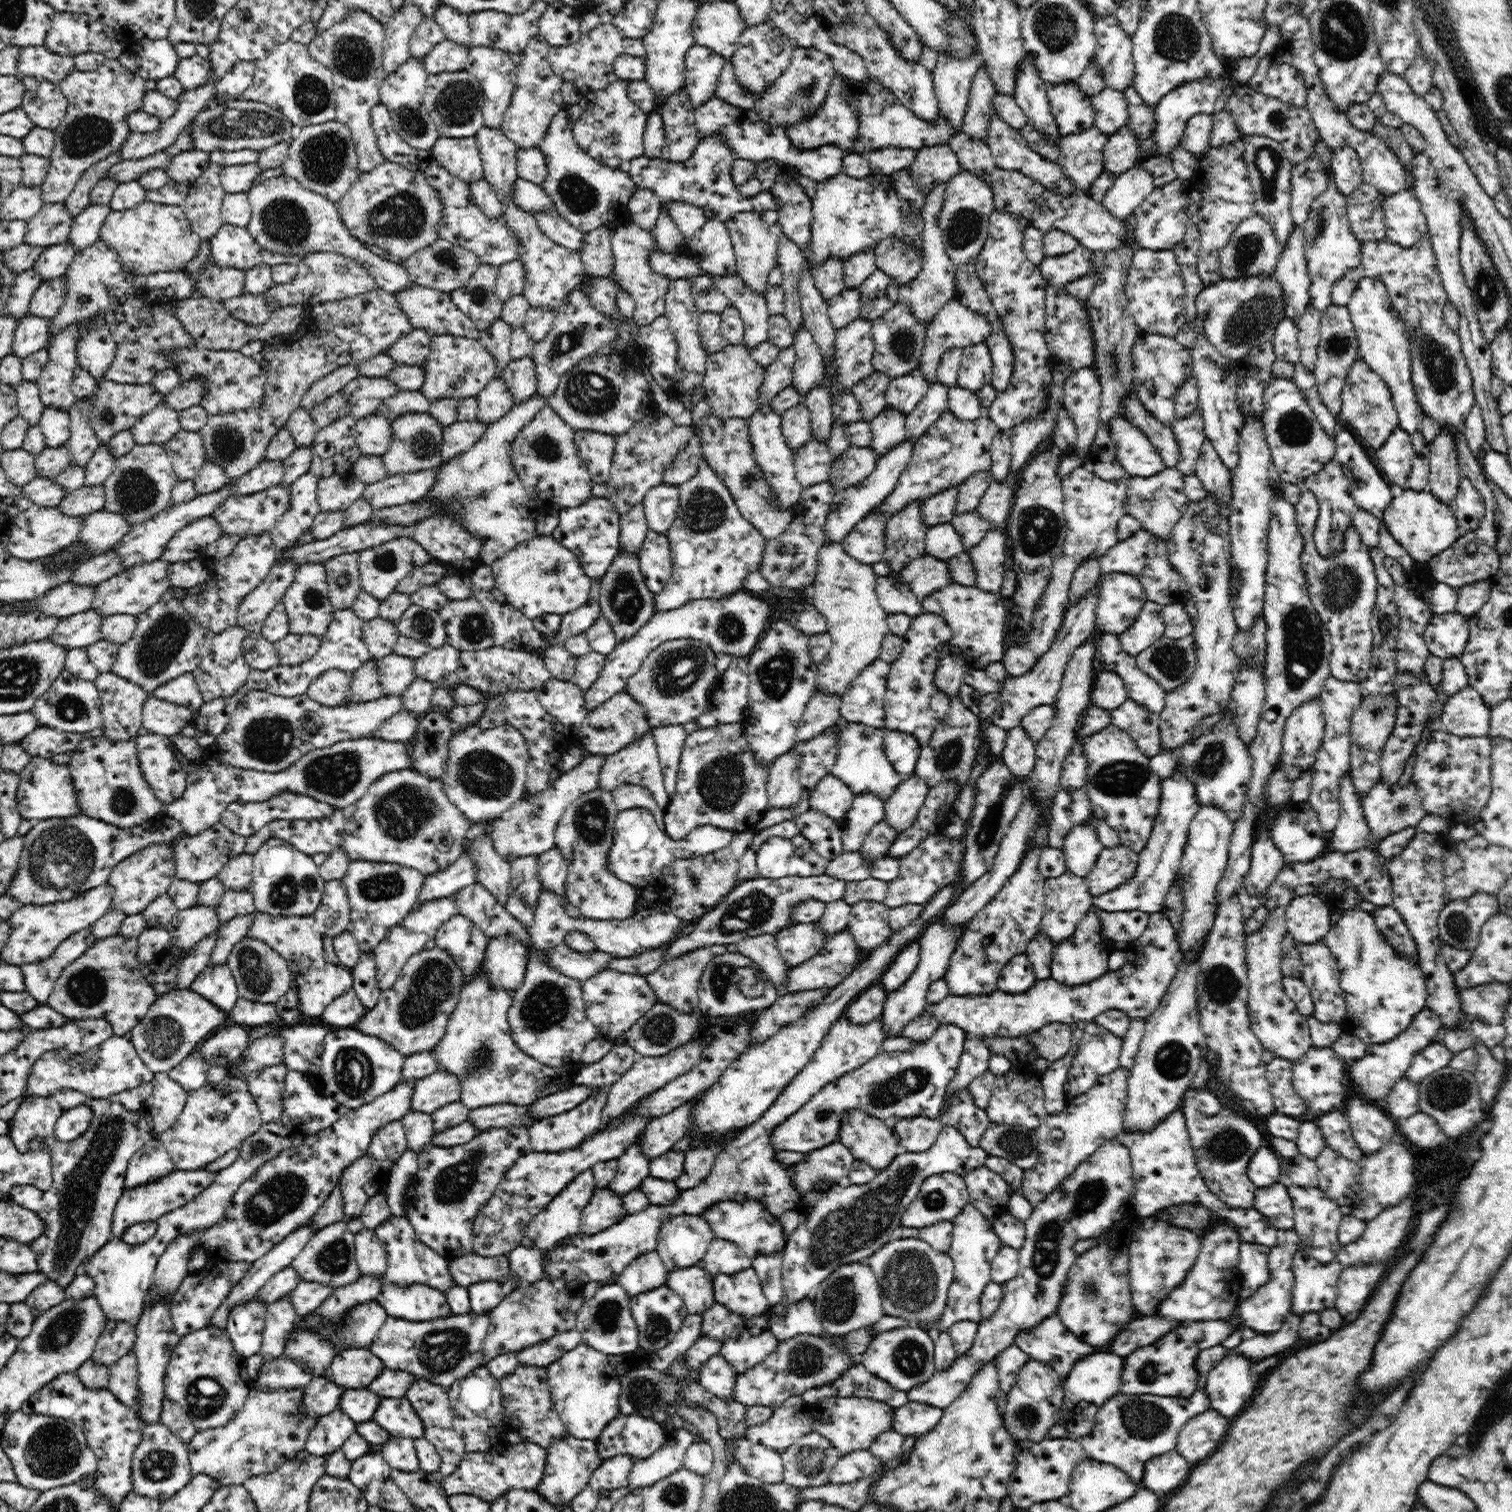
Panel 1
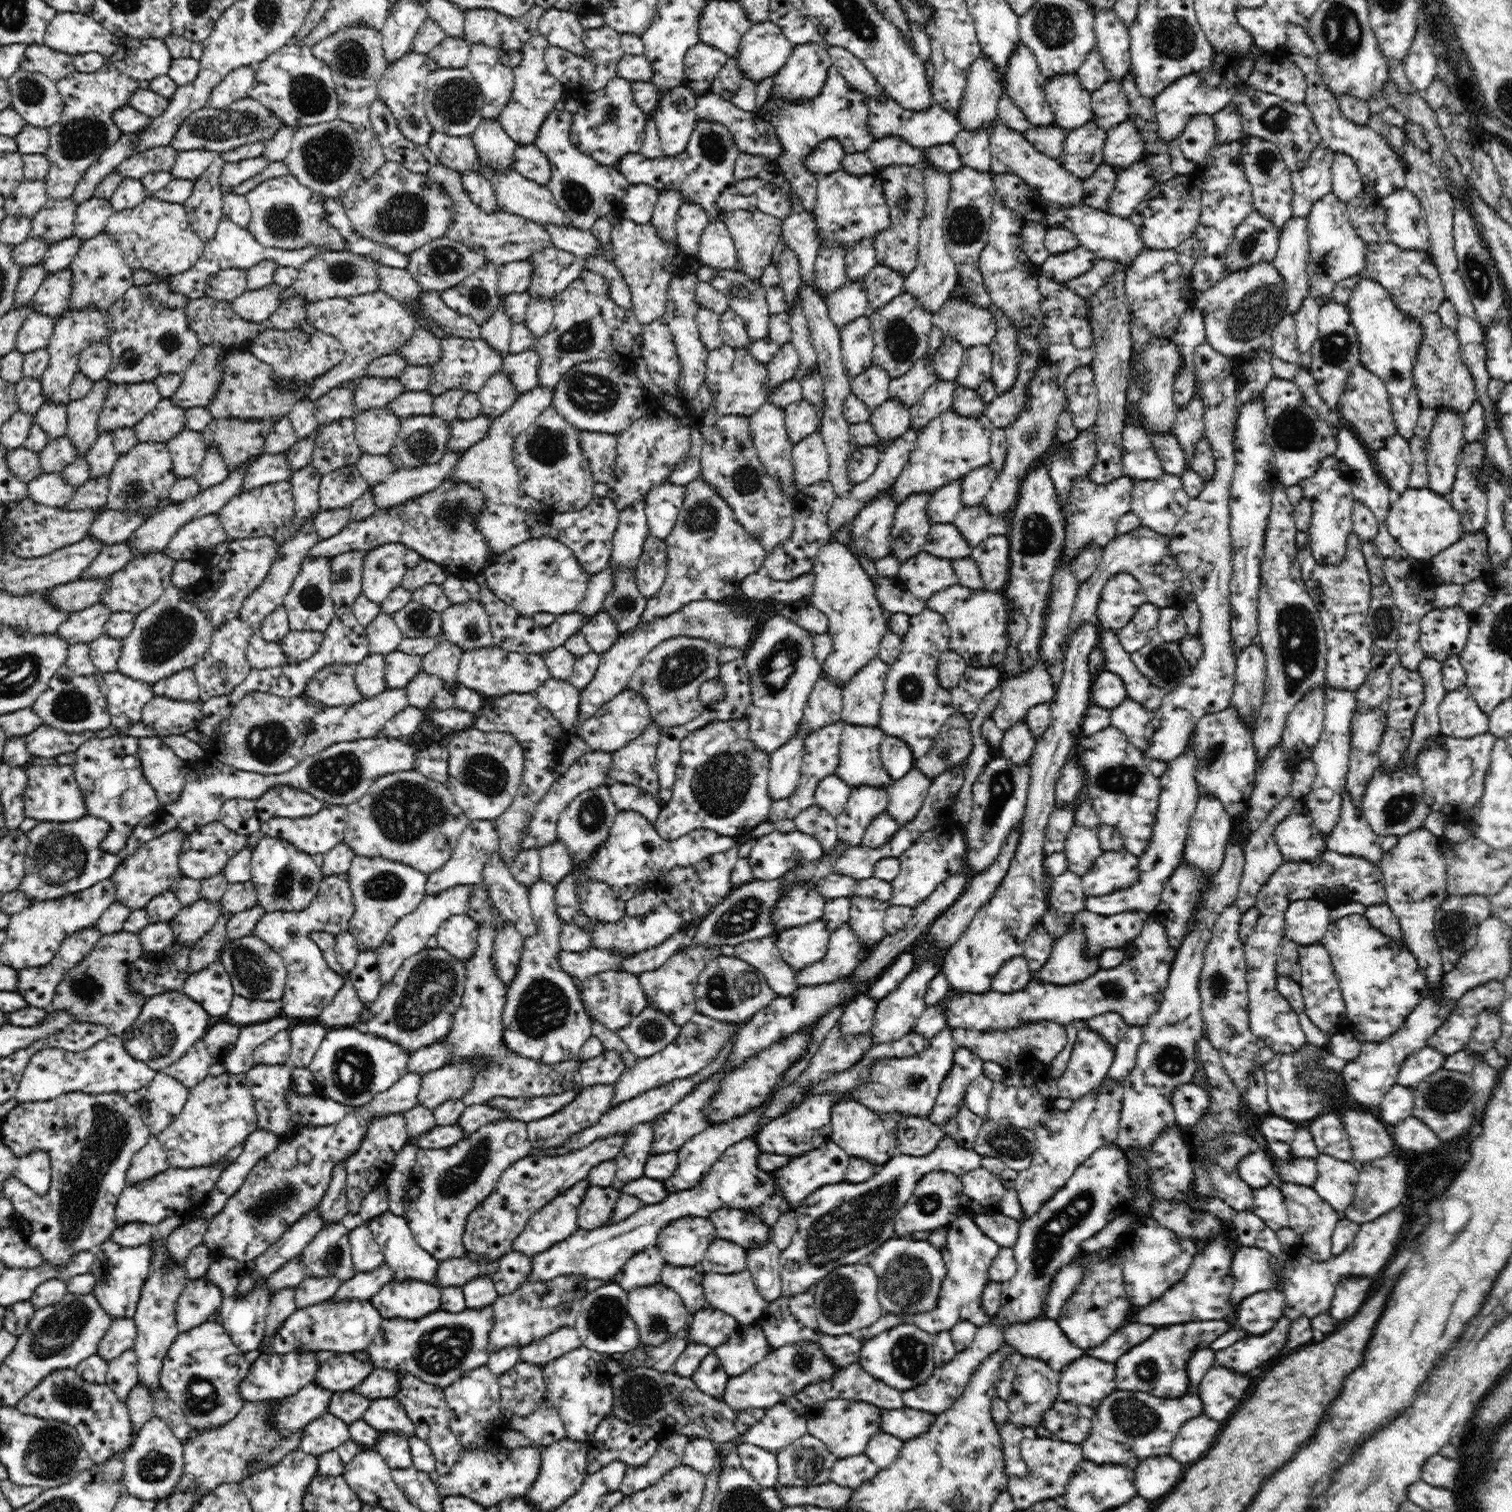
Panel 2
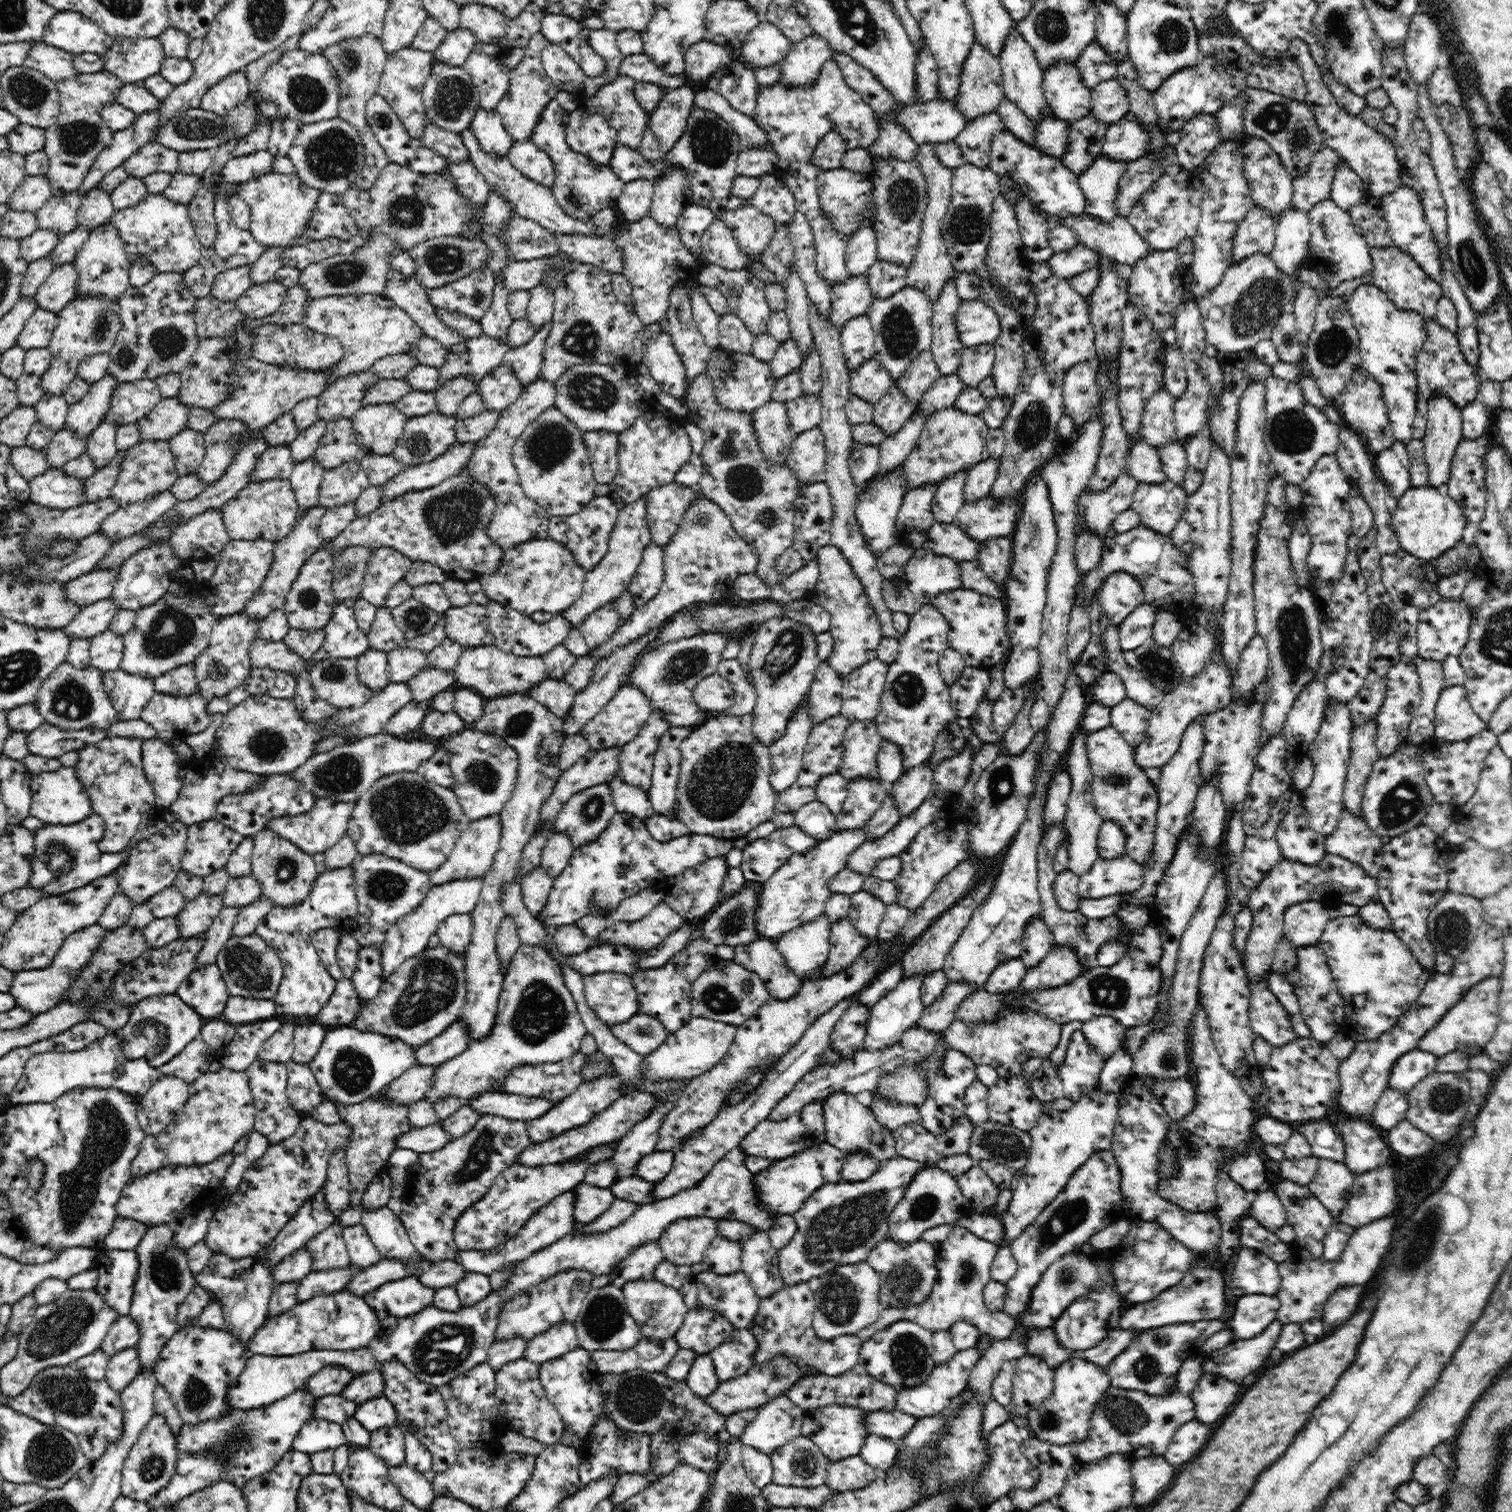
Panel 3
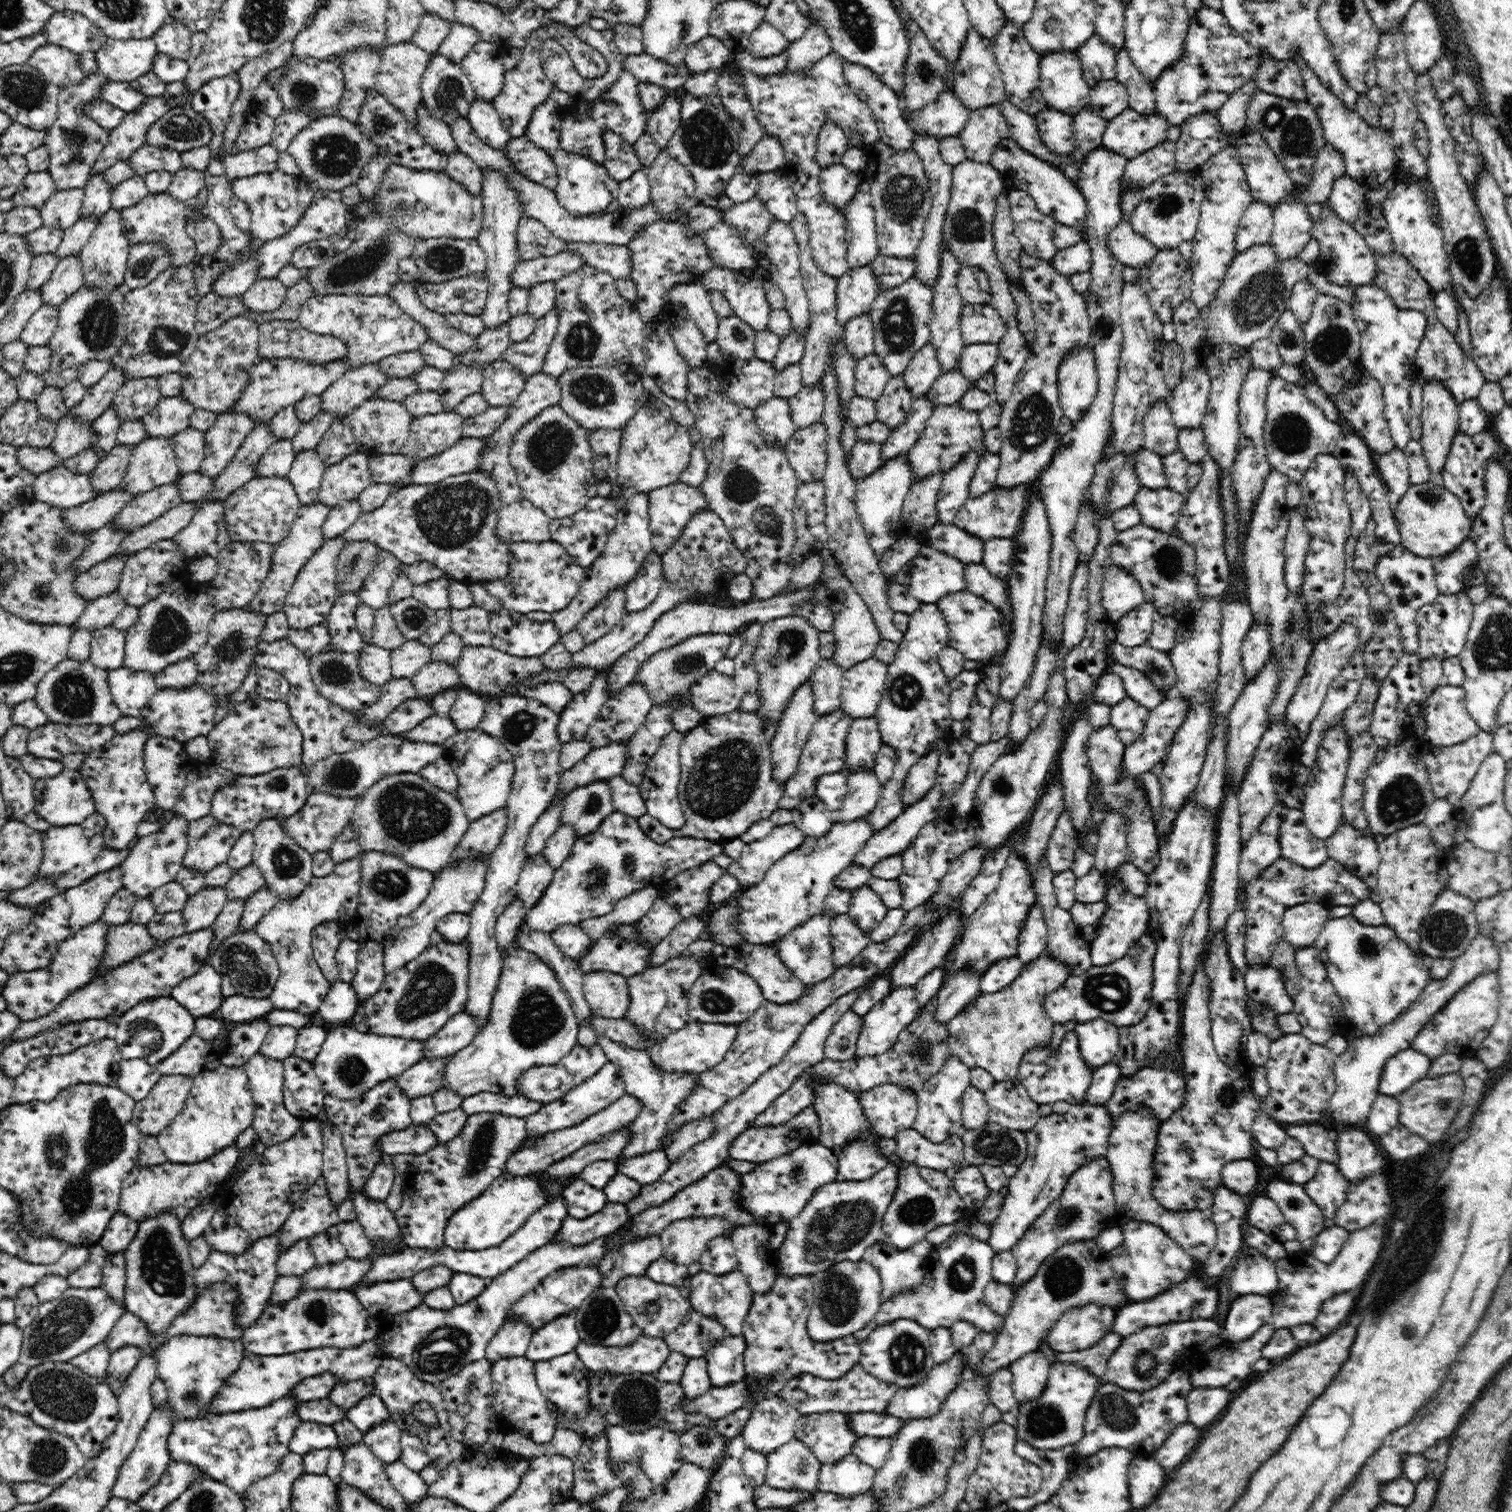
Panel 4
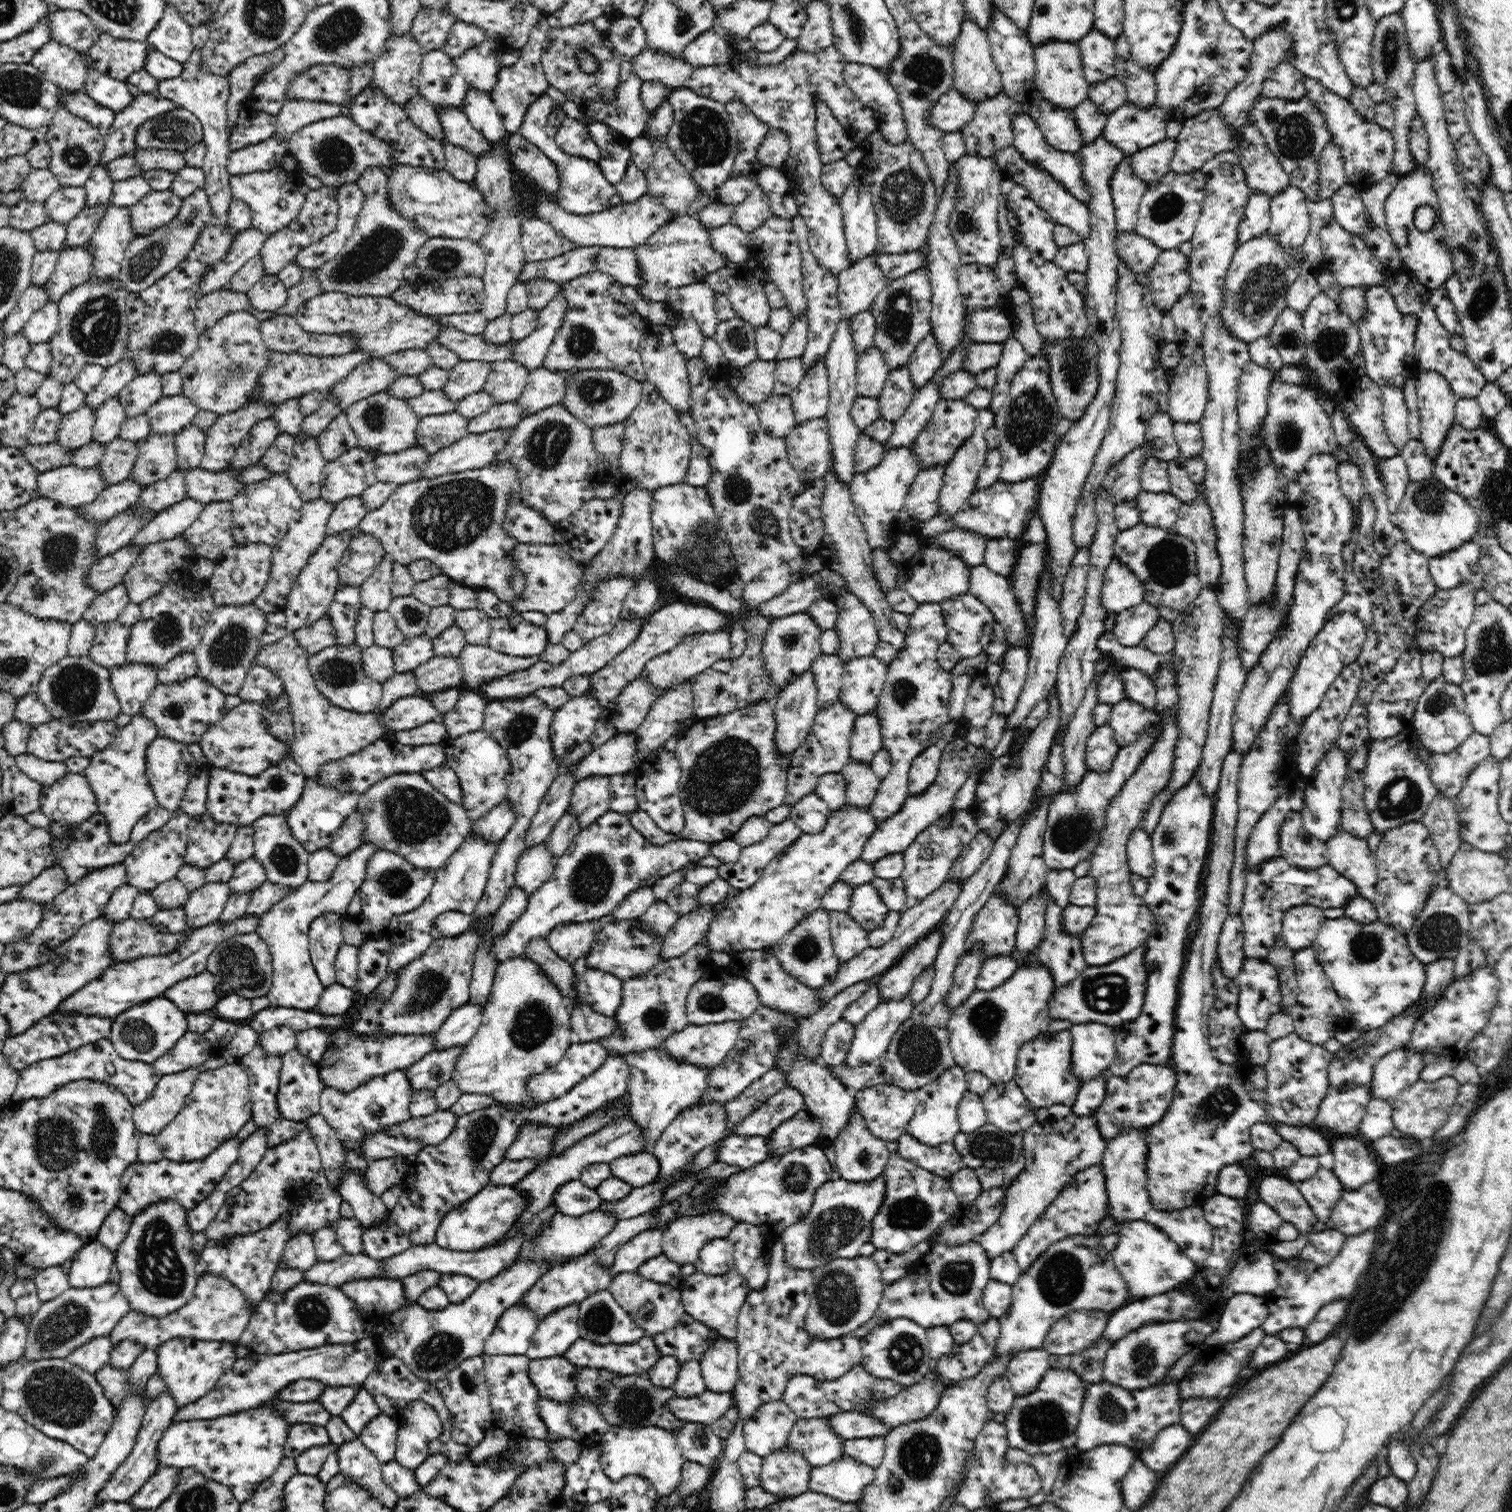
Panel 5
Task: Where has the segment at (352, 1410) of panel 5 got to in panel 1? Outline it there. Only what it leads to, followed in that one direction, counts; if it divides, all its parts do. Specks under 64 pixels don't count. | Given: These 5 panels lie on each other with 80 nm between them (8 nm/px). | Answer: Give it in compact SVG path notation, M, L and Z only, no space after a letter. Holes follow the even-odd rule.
M382 1397L370 1420L384 1427L390 1436L418 1439L424 1434L422 1419L406 1397Z

